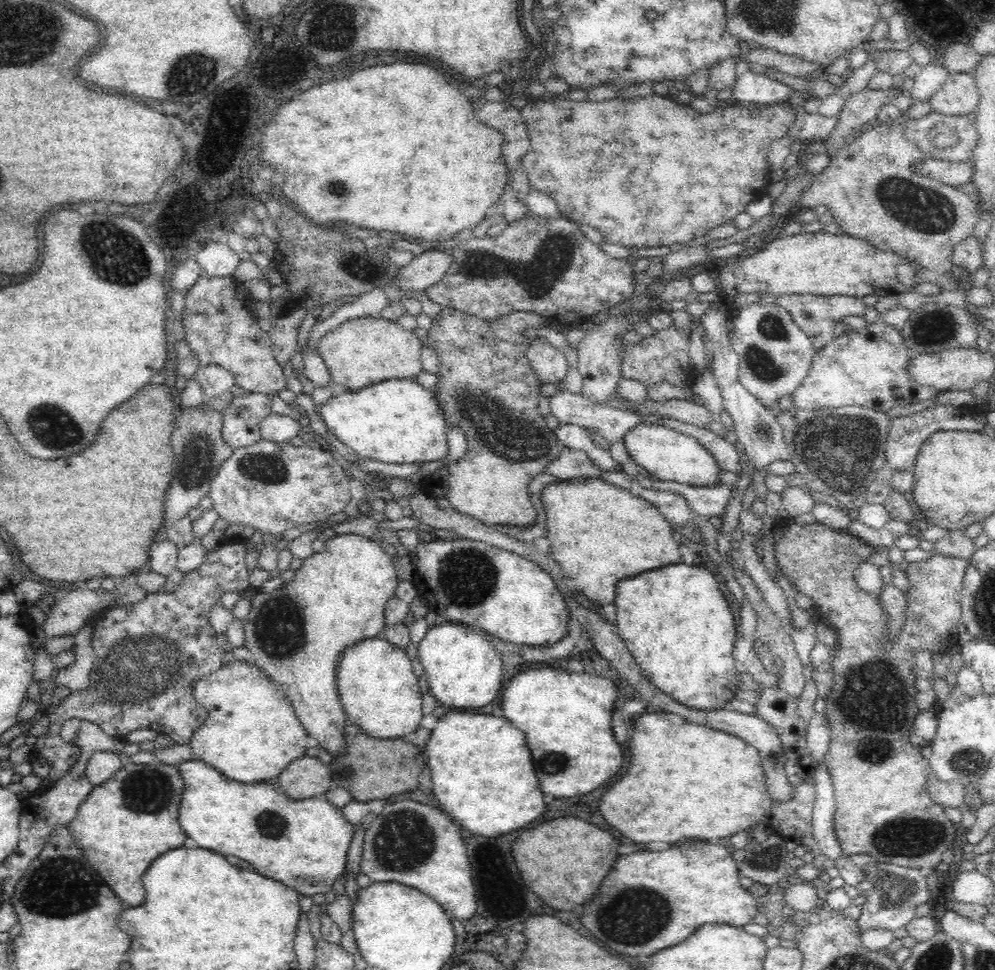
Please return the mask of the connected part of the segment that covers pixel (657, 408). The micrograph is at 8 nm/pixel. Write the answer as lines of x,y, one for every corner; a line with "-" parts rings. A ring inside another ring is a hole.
617,391
610,396
609,406
631,411
632,413
651,414
657,417
673,418
688,424
706,428
706,425
714,421
714,417
706,411
706,407
695,404
692,400
666,400
666,402
654,402
646,398
644,402
636,404
623,398

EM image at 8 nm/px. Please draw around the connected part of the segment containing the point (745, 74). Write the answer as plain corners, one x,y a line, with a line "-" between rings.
747,68
738,73
732,92
732,103
763,106
787,102
791,89
784,82
772,80

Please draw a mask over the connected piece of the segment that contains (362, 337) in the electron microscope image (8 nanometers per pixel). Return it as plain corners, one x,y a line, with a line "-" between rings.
360,317
340,324
336,329
330,331
320,339
316,351
320,353
330,376
336,384
343,385
349,392
354,392
377,382
391,378
414,379
422,372
421,351
424,343
414,332
404,329
398,322
392,322
385,318

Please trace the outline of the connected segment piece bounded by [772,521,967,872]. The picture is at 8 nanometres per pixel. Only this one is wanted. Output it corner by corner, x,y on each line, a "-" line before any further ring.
818,521
812,524
803,525
798,525
796,523
786,524
786,526
780,526
780,528
774,528
772,533
774,538
774,551
776,551
775,560
778,568
780,568
780,572
782,572
782,575
793,584
797,591
814,599
814,604
818,606
818,614
824,616
824,618
828,620
826,624
830,624
830,627
838,633
837,649
832,651
832,667
828,670
832,674
832,687
830,688
830,692
825,696
826,709
823,714
824,717
826,717
826,721
828,721
828,725
830,725
831,740
824,762
828,768
830,768
833,781
835,802
837,805
837,810
834,814
834,827
836,837
838,837
838,843
840,843
840,848
846,856
850,856
850,854
867,854
878,861
884,861
896,866
916,868
925,872
934,870
934,868
942,861
941,854
945,850
952,848
958,825
952,823
945,814
945,808
930,799
930,796
926,793
928,778
932,774
930,763
928,759
922,756
921,750
914,748
909,740
912,735
911,730
914,724
914,719
919,713
916,698
914,697
920,690
915,680
914,654
920,649
926,650
930,654
944,653
961,640
958,633
958,626
961,622
961,590
967,563
964,560
946,557
939,553
927,560
918,561
916,559
910,563
906,563
904,566
906,567
906,573
910,583
908,591
904,592
904,595
906,595
907,598
906,603
908,603
908,606
906,606
906,620
904,620
904,626
902,626
900,634
898,634
896,638
891,638
891,634
887,632
887,616
885,610
883,610
883,606
881,606
881,601
876,599
876,596
873,594
860,589
854,579
854,572
856,572
858,565
862,564
862,562
866,562
866,560
868,560
877,550
874,544
868,544
864,539
852,535
846,527
834,529
828,527
828,525
819,523

